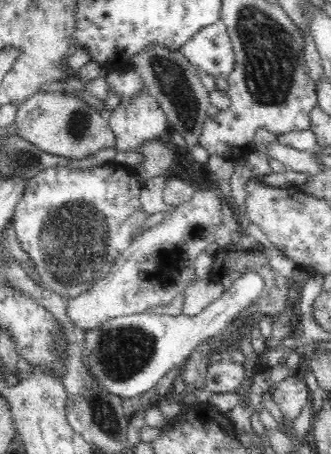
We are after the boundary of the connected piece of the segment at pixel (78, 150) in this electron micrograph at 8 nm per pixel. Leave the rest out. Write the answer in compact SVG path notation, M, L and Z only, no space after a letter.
M65 91L36 93L17 110L18 134L44 153L66 159L86 159L101 149L116 147L116 137L107 116Z

